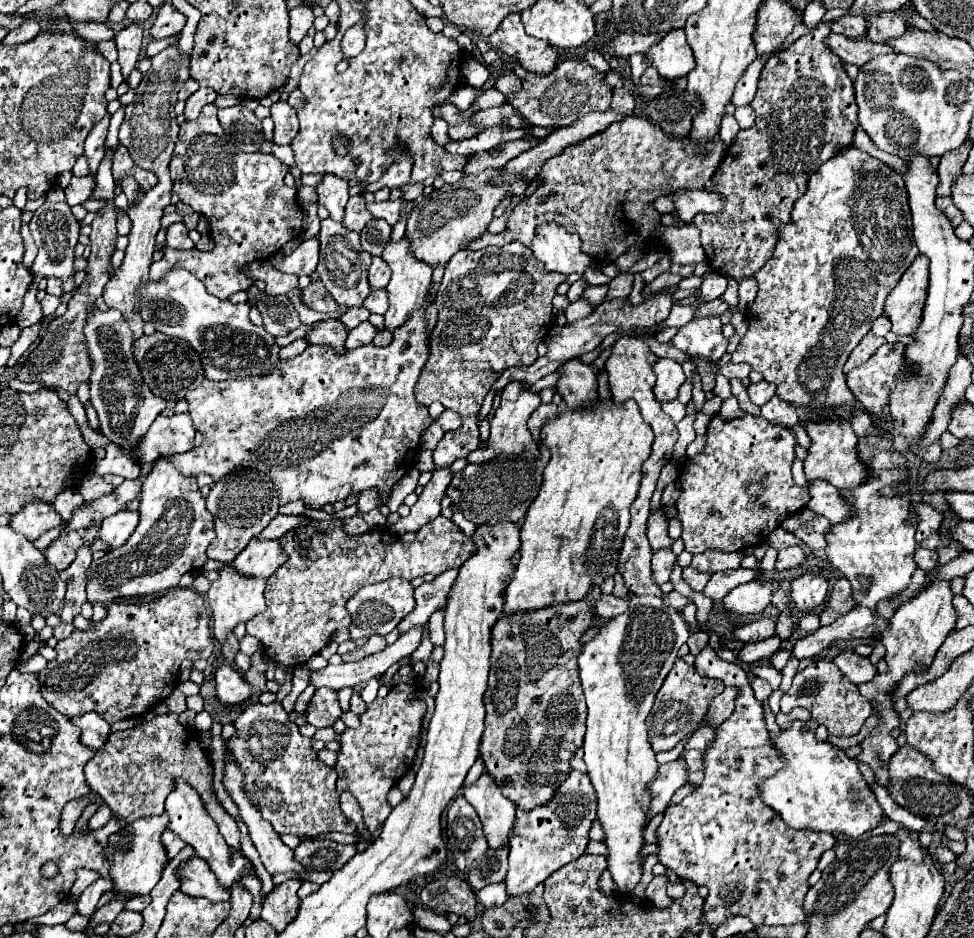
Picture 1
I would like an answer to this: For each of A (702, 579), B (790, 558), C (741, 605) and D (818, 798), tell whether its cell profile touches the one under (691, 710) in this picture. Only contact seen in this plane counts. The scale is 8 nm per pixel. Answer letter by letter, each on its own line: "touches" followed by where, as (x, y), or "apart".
A: apart
B: apart
C: apart
D: apart

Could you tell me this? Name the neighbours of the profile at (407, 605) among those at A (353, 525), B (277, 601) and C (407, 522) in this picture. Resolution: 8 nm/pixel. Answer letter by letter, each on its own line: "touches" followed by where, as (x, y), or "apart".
A: apart
B: touches (369, 584)
C: apart

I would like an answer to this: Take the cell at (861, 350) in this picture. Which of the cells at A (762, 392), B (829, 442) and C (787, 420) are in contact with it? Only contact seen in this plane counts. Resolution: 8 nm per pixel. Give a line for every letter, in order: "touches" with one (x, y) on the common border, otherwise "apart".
A: apart
B: apart
C: apart

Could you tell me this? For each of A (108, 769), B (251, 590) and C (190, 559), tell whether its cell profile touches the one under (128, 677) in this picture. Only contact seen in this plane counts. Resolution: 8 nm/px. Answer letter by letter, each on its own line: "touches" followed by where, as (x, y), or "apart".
A: touches (170, 694)
B: touches (207, 606)
C: touches (168, 589)

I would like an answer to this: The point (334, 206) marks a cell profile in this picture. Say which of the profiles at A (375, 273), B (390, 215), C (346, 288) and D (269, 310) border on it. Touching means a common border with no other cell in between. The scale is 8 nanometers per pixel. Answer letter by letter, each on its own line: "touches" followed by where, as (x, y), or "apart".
A: apart
B: apart
C: touches (334, 220)
D: apart

